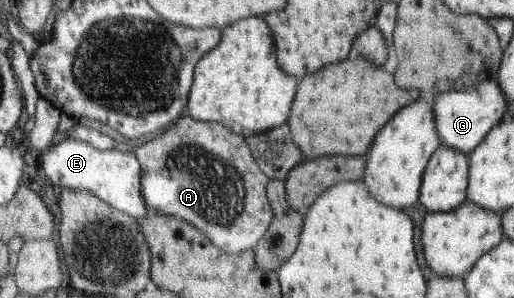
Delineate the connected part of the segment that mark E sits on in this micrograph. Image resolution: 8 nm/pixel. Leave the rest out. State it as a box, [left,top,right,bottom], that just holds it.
[38,136,154,220]

